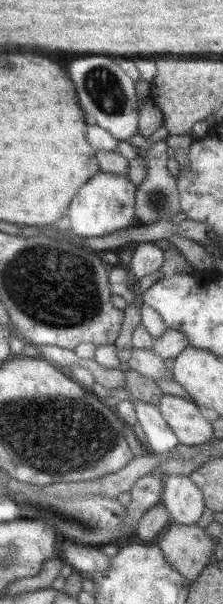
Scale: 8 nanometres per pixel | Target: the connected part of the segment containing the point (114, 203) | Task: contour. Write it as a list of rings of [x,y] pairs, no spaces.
[[[98,171],[84,185],[78,187],[74,198],[68,207],[68,233],[80,237],[100,237],[114,233],[119,229],[126,229],[134,223],[135,185],[124,175]]]

